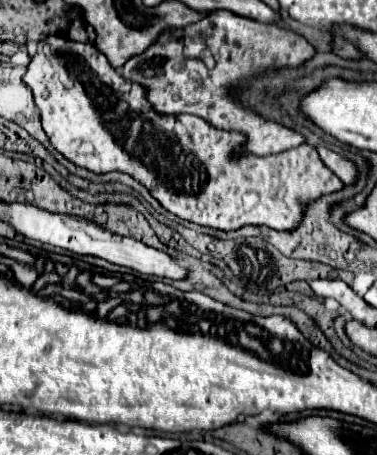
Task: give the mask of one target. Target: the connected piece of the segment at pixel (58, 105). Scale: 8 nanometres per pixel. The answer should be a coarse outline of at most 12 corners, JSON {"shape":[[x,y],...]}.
{"shape":[[92,43],[24,81],[70,163],[200,227],[300,227],[344,187],[308,143],[158,113]]}

